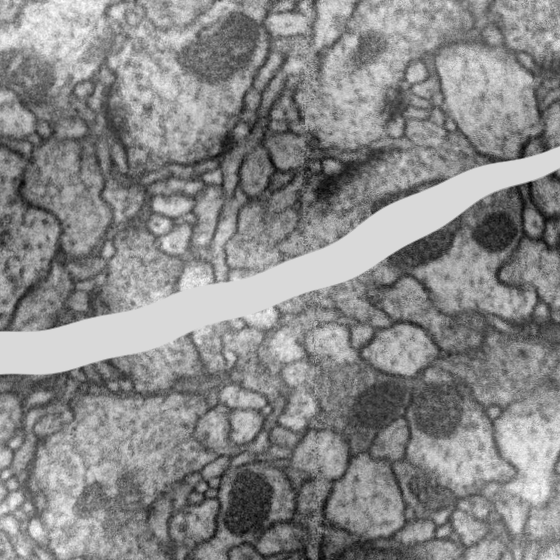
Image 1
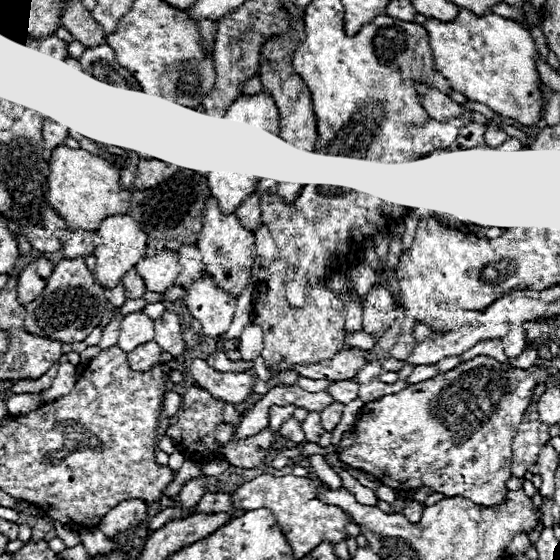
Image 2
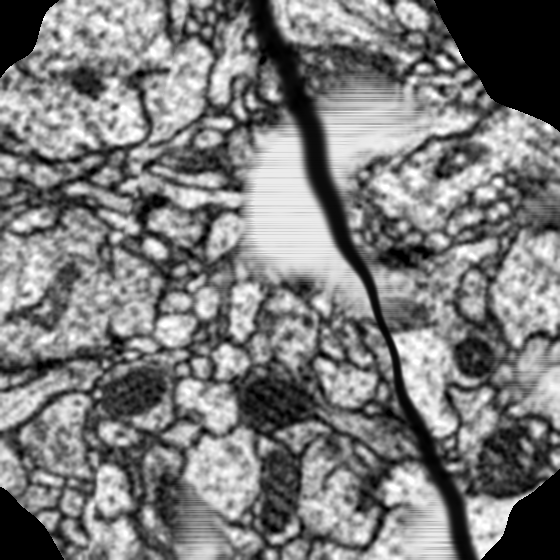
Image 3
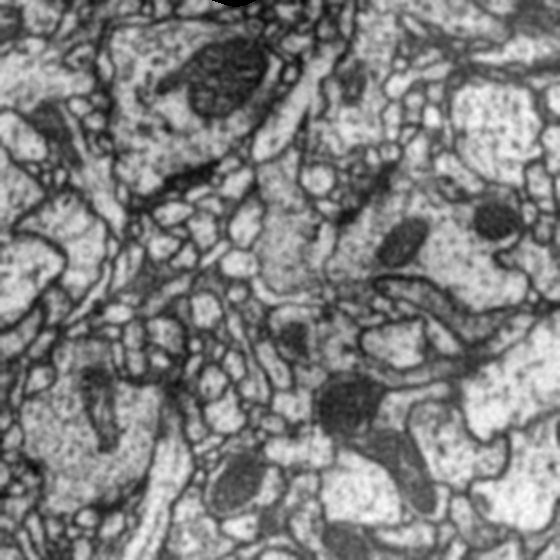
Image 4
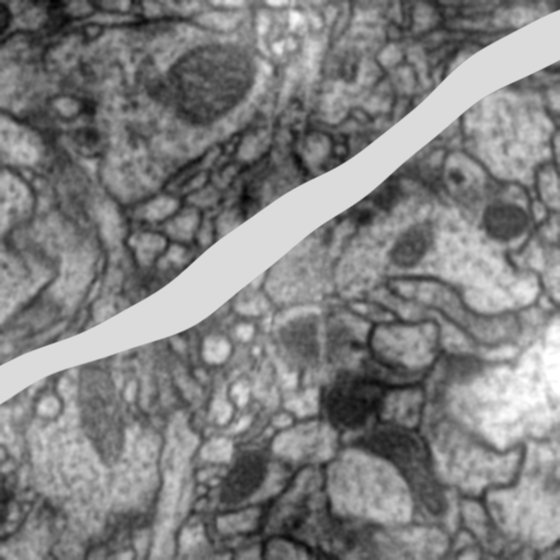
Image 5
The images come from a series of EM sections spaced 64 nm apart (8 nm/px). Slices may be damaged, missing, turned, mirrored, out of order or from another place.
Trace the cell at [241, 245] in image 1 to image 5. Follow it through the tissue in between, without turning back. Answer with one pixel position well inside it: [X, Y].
[280, 188]

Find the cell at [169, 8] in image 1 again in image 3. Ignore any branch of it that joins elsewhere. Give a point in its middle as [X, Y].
[365, 2]

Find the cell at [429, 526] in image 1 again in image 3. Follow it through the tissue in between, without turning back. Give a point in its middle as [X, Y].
[245, 540]

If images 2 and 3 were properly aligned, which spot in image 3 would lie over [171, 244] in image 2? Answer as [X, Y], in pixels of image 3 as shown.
[256, 372]

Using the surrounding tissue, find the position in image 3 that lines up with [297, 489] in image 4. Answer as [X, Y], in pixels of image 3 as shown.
[174, 434]

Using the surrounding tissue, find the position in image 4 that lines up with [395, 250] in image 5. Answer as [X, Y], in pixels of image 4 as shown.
[384, 250]

